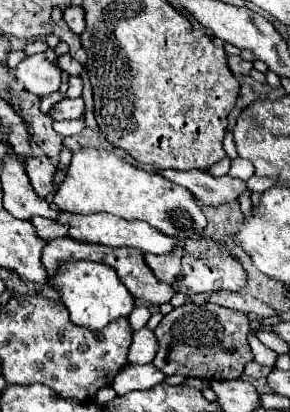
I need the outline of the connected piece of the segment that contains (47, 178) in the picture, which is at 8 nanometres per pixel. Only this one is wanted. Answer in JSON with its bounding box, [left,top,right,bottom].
[25,156,57,198]

